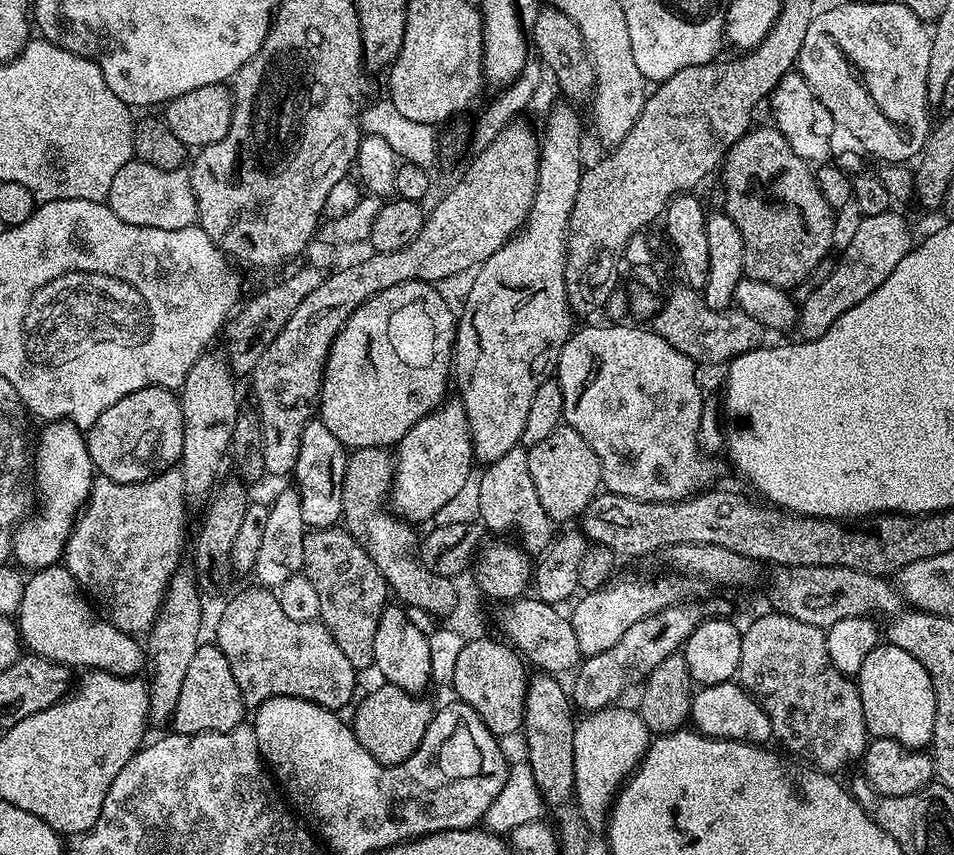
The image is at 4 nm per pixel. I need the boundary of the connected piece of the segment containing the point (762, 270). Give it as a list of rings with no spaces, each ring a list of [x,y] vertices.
[[[775,126],[753,127],[724,157],[723,211],[738,226],[744,243],[747,279],[792,290],[832,248],[834,209],[818,190],[815,171],[786,142]]]

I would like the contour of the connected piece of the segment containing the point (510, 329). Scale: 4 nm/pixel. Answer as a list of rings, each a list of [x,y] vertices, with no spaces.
[[[559,101],[560,104],[556,105],[550,112],[548,120],[546,122],[546,128],[540,138],[541,149],[540,149],[540,160],[539,160],[539,182],[536,184],[536,192],[534,202],[531,204],[531,210],[528,211],[528,216],[524,222],[523,227],[512,236],[506,243],[503,244],[498,250],[494,252],[480,265],[473,273],[473,278],[466,298],[464,300],[464,306],[460,313],[457,321],[456,341],[453,344],[453,377],[454,384],[458,386],[459,399],[464,409],[467,412],[468,428],[471,430],[471,442],[473,457],[477,463],[487,466],[493,464],[498,458],[502,458],[506,452],[512,448],[517,447],[520,444],[520,438],[522,429],[526,426],[527,411],[530,410],[531,399],[534,398],[534,393],[538,386],[544,379],[549,377],[550,373],[555,371],[555,367],[559,361],[561,346],[571,336],[574,325],[574,314],[570,308],[568,302],[567,288],[565,284],[565,266],[567,264],[568,254],[568,230],[569,230],[569,216],[572,213],[574,200],[578,194],[578,187],[581,181],[581,174],[584,169],[584,162],[582,162],[582,152],[580,150],[582,146],[582,124],[575,108],[571,103],[567,101]]]

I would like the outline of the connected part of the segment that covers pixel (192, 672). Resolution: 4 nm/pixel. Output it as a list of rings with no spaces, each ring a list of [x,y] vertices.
[[[215,642],[201,643],[186,670],[182,691],[178,694],[178,704],[170,721],[171,731],[177,736],[193,736],[203,732],[229,732],[239,724],[245,723],[244,715],[246,715],[244,699],[238,690],[238,682],[234,682],[230,662],[226,662],[226,654],[222,654],[222,650]]]

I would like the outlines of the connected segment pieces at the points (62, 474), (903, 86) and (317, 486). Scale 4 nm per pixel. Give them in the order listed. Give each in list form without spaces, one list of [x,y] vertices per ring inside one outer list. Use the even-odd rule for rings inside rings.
[[[53,420],[43,427],[40,432],[42,440],[36,449],[36,488],[42,492],[42,508],[36,518],[29,517],[13,536],[12,556],[24,570],[37,570],[61,563],[64,545],[77,513],[88,501],[94,479],[85,433],[75,428],[71,420]]]
[[[902,2],[896,4],[840,4],[837,8],[828,8],[824,13],[813,15],[806,36],[812,36],[816,28],[828,28],[840,44],[844,44],[844,52],[864,68],[864,76],[868,76],[868,88],[872,88],[872,96],[880,100],[880,108],[892,116],[892,120],[900,120],[900,124],[908,124],[908,132],[916,136],[912,144],[924,144],[934,127],[928,121],[930,105],[927,98],[927,70],[930,67],[931,35],[925,21],[914,14]]]
[[[314,418],[302,430],[302,442],[298,446],[298,458],[294,462],[296,481],[294,487],[300,494],[302,518],[309,529],[330,528],[342,520],[342,482],[346,474],[349,453],[342,442],[326,430],[323,420]]]

